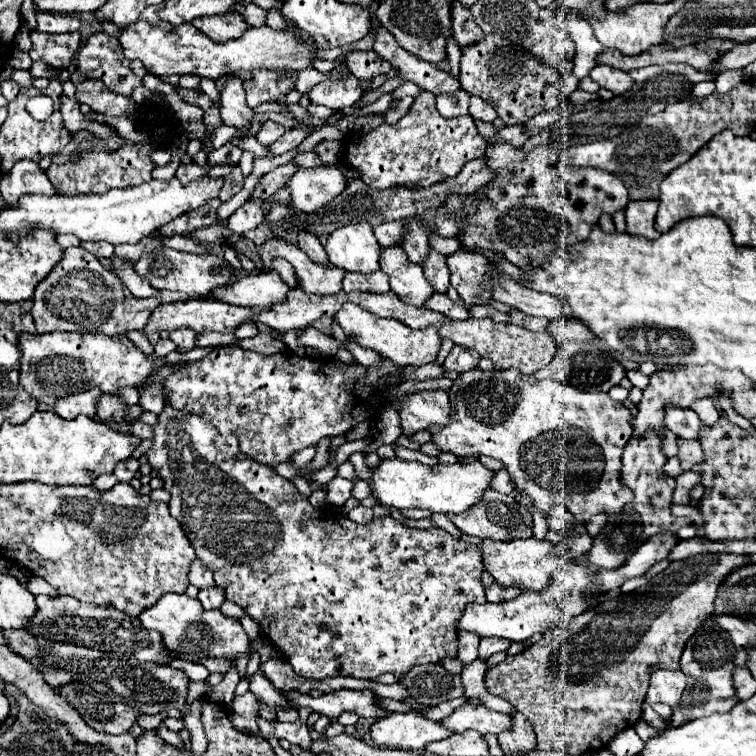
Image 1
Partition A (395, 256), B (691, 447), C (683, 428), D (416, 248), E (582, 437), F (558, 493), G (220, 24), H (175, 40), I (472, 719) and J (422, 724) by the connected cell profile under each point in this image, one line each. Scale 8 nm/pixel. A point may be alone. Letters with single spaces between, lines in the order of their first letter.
A
B
C
D
E F
G
H
I
J

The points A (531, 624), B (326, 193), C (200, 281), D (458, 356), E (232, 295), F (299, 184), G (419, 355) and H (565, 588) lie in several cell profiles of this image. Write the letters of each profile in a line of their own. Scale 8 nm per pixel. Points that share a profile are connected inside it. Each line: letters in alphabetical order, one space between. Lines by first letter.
A H
B F
C
D
E
G

